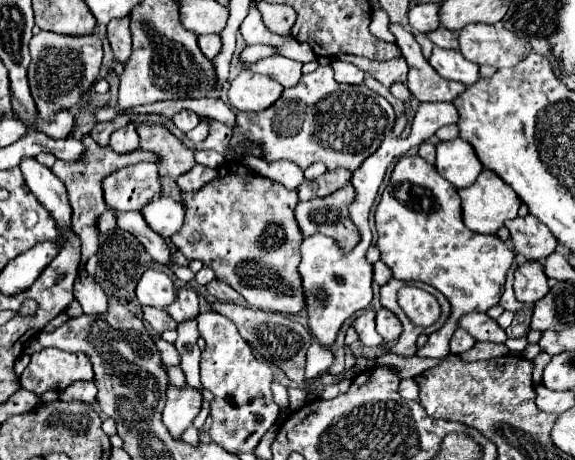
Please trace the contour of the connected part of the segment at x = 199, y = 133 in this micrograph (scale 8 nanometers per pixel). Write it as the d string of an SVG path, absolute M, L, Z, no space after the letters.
M204 117L204 119L200 121L200 125L198 125L194 131L188 131L188 133L186 133L190 141L200 143L200 141L202 141L202 139L208 135L208 123L206 123L206 119L208 119L208 117Z

